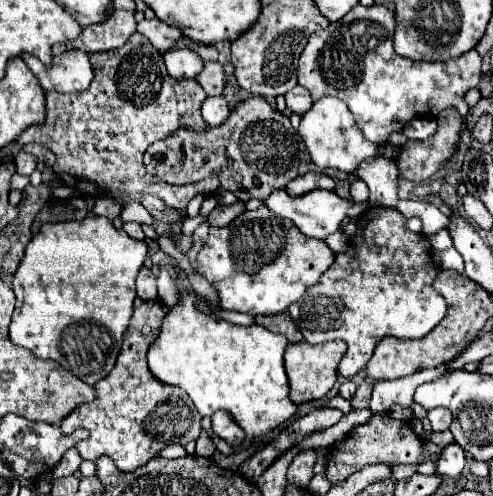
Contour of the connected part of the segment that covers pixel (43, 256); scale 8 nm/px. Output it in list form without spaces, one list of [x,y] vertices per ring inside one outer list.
[[[85,217],[81,221],[67,221],[67,223],[45,223],[41,227],[41,231],[29,241],[23,261],[13,277],[13,291],[17,297],[17,305],[13,311],[13,319],[9,325],[9,337],[15,345],[29,349],[33,355],[37,355],[39,359],[53,359],[57,361],[61,367],[65,367],[67,371],[71,371],[75,377],[79,377],[81,381],[95,385],[97,381],[101,381],[103,377],[107,377],[107,373],[113,369],[117,353],[121,349],[123,343],[123,333],[129,325],[129,317],[131,317],[131,309],[133,309],[133,299],[135,299],[135,277],[145,261],[147,255],[147,243],[145,241],[137,241],[133,237],[129,237],[123,229],[115,229],[113,223],[107,217]]]

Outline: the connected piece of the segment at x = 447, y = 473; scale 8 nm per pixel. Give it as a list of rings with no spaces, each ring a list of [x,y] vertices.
[[[453,441],[443,447],[443,453],[437,461],[437,473],[443,477],[459,477],[465,467],[465,453],[463,449]]]

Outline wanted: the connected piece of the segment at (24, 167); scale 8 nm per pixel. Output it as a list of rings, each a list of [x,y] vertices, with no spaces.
[[[21,149],[17,153],[17,157],[15,157],[15,167],[17,167],[17,173],[19,175],[31,175],[35,171],[35,167],[37,167],[37,157],[35,155],[29,155],[29,153],[25,153]]]

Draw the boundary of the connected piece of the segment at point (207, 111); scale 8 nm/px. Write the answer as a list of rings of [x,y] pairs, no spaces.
[[[207,97],[201,105],[201,113],[207,125],[221,125],[229,113],[229,105],[225,97]]]

